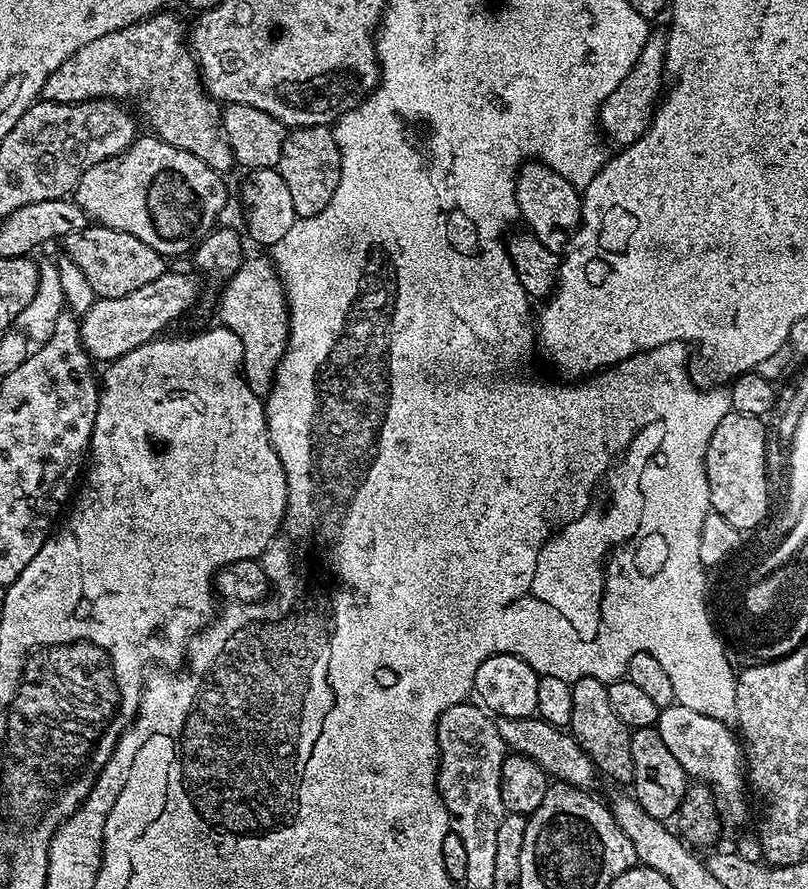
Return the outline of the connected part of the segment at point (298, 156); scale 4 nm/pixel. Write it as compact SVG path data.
M315 124L309 128L291 129L282 142L278 169L290 190L297 217L313 216L326 210L340 177L340 151L332 128L326 124Z

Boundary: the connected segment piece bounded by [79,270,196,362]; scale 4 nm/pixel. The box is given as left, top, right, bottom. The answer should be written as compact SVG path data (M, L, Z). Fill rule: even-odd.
M165 272L154 282L142 286L142 290L134 290L134 294L126 294L122 298L98 298L86 311L79 317L80 321L80 343L84 345L84 351L88 353L93 361L104 360L111 362L130 354L138 346L148 343L149 340L159 337L160 332L167 324L178 319L184 311L192 304L192 299L196 296L196 280L192 276L187 276L184 272Z

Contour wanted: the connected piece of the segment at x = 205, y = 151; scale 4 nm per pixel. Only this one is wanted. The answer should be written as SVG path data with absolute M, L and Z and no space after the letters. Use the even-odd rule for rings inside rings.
M161 10L155 16L122 30L102 34L102 38L94 38L94 42L86 42L86 46L70 54L70 58L66 58L58 70L49 74L40 90L39 99L55 104L81 104L84 100L133 100L144 111L144 120L152 127L149 129L167 144L194 154L194 158L202 158L202 162L206 162L206 166L215 172L228 174L234 168L232 151L220 127L221 105L204 91L200 67L196 64L191 47L186 43L185 25L183 28L179 18L171 16L168 10Z

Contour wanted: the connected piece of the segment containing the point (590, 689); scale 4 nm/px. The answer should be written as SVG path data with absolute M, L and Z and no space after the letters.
M591 676L573 680L571 686L574 694L574 718L570 725L572 735L603 777L609 776L616 784L631 785L634 778L634 753L630 750L632 732L622 718L614 714L610 706L608 684Z

